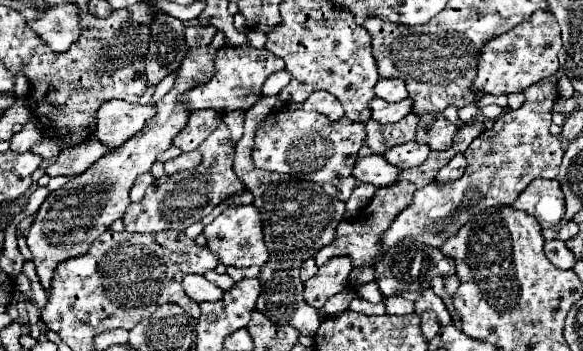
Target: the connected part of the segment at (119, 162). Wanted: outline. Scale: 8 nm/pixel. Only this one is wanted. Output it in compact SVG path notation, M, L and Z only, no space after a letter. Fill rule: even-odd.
M193 47L187 51L185 61L181 61L181 67L177 69L175 85L173 89L157 101L157 113L151 119L151 123L141 129L135 137L131 137L125 145L119 149L103 155L99 161L95 161L85 173L73 177L69 183L65 183L61 189L47 195L41 209L35 213L35 221L27 233L27 245L33 253L33 263L37 267L39 281L43 289L49 293L51 279L55 275L55 269L61 261L79 257L87 253L91 243L111 227L113 221L121 219L125 215L129 201L129 191L133 187L133 181L139 173L145 173L155 163L157 155L167 151L179 131L185 129L191 111L185 109L181 103L181 95L205 81L209 81L215 73L215 47Z

